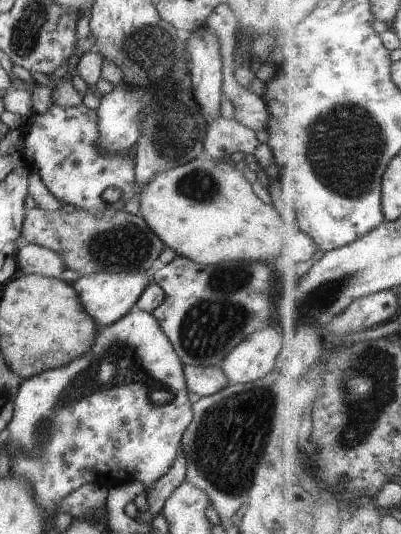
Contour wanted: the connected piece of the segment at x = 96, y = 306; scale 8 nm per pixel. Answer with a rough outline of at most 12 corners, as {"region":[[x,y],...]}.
{"region":[[145,271],[83,275],[71,286],[102,328],[129,312]]}

